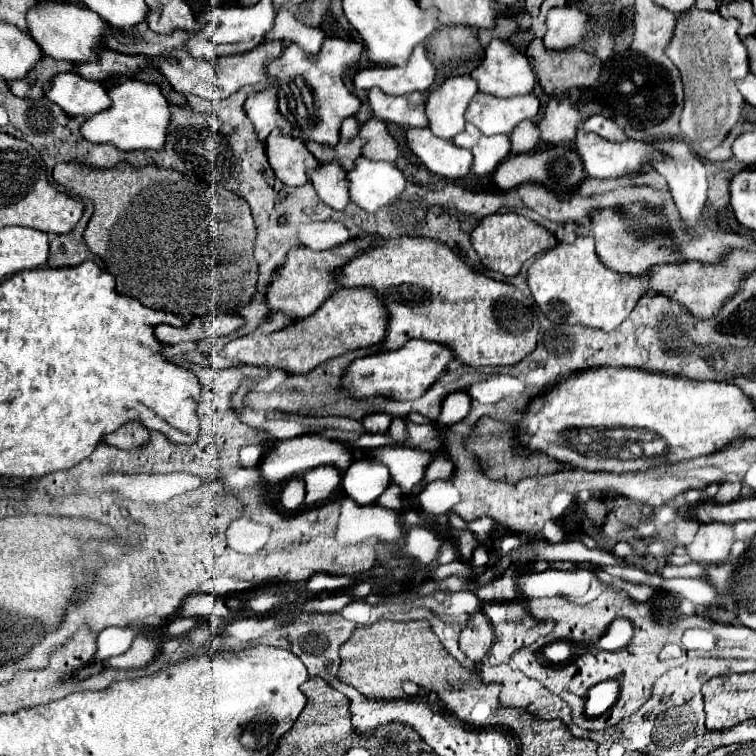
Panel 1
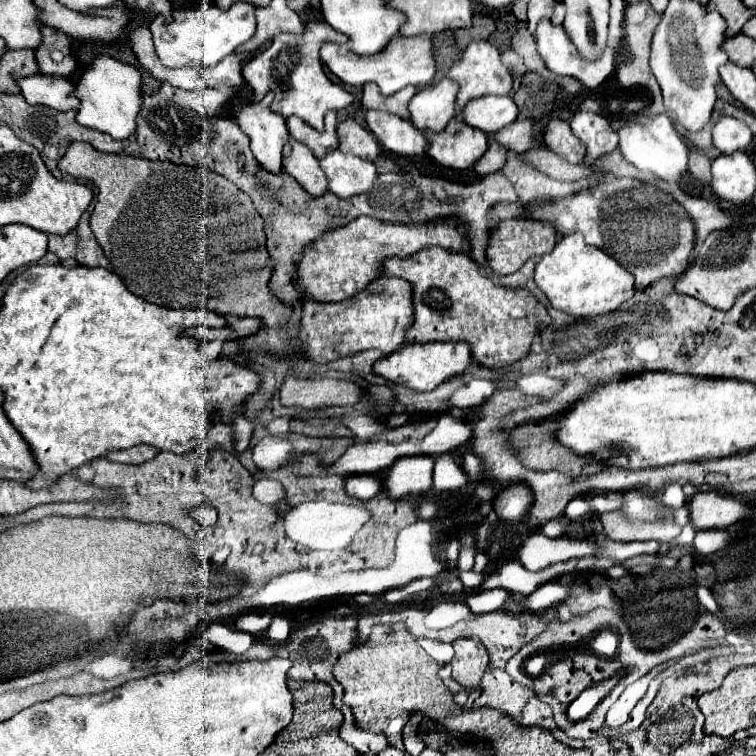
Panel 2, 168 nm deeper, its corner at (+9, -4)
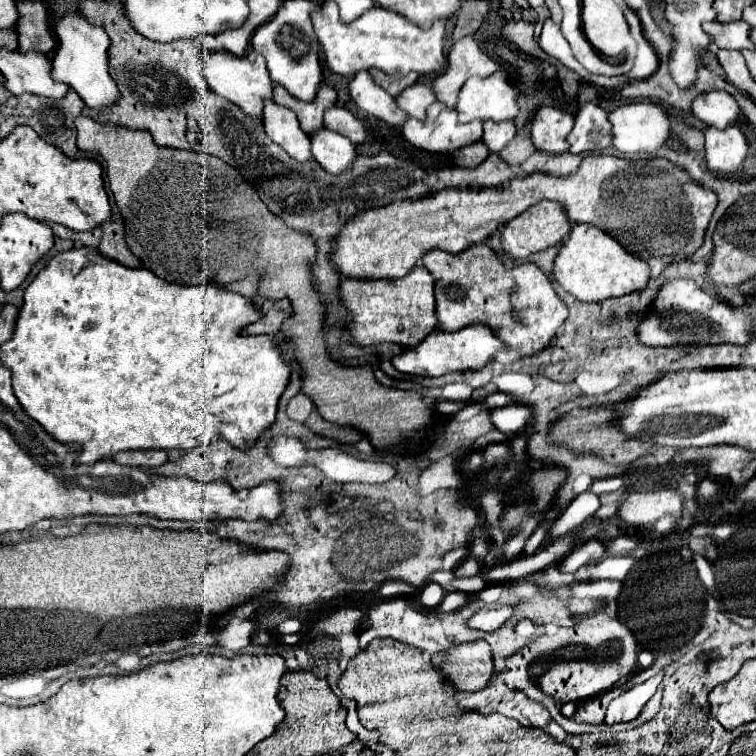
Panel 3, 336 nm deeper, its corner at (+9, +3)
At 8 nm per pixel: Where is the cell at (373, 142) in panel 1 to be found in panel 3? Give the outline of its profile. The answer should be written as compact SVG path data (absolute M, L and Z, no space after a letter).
M333 107L333 109L329 109L329 113L325 113L325 127L351 139L355 145L365 143L365 139L367 139L363 123L351 111L341 109L341 107Z

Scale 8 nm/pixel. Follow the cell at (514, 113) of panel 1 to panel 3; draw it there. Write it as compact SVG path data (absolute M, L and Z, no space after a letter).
M497 71L493 77L471 77L457 101L457 113L461 123L469 123L473 119L479 121L509 121L519 113L517 95L507 81L507 75Z

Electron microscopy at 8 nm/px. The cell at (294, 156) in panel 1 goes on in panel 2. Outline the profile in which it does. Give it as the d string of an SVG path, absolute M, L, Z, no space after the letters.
M273 92L263 100L237 102L231 112L239 128L251 138L251 152L265 170L277 174L283 170L283 144L289 138L285 118L271 110Z

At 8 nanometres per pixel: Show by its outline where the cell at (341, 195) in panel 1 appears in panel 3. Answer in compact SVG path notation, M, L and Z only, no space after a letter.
M275 101L265 105L263 113L263 127L265 133L279 145L283 147L289 157L293 157L299 163L307 163L313 159L311 155L311 139L301 133L297 115L291 109L281 109Z

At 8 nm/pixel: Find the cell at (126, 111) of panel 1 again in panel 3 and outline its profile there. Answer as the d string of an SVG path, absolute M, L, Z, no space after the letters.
M65 15L55 23L55 33L57 33L57 53L53 55L53 79L69 85L71 89L77 91L77 95L83 99L87 107L113 107L115 101L119 101L121 93L115 85L115 81L109 75L109 37L101 27L93 27L89 21L85 21L83 15Z

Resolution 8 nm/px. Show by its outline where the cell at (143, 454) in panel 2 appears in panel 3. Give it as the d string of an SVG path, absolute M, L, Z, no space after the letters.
M147 449L147 451L119 451L113 455L113 461L119 465L135 465L135 467L159 467L167 461L163 449Z

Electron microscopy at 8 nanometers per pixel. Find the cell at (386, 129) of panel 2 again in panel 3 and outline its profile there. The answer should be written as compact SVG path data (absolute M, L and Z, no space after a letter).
M361 71L353 77L349 83L349 93L363 111L379 121L385 121L391 127L401 127L407 121L407 115L397 107L395 99L373 83L369 71Z

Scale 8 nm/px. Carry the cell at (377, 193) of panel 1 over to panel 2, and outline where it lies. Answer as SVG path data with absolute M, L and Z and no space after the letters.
M341 150L329 152L329 156L319 160L319 166L329 178L329 190L341 198L367 194L377 180L373 162L343 154Z

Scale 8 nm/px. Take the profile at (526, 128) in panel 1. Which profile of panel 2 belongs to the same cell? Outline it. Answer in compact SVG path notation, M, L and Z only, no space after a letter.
M493 142L493 144L489 144L485 156L481 156L481 160L477 160L477 164L473 164L473 170L481 176L493 174L503 168L505 158L507 158L507 150L503 146L499 146L497 142Z

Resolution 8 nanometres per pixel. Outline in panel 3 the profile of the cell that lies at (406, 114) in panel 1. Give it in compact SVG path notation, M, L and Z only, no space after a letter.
M371 69L369 73L371 73L373 81L375 81L377 85L381 85L381 87L383 87L389 95L393 95L393 97L399 97L403 89L415 85L417 79L419 79L417 73L409 73L409 75L405 75L405 77L389 77L389 75L381 73L379 69Z

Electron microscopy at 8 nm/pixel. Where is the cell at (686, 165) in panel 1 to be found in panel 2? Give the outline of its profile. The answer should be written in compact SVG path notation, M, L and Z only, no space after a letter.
M657 114L653 118L647 118L645 122L623 126L619 130L619 150L627 162L637 166L639 170L653 172L663 180L679 182L687 174L689 148L685 140L679 136L679 132L675 130L675 122L671 120L669 114Z

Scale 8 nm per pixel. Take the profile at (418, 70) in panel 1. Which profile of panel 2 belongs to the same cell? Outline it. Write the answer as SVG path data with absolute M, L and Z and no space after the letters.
M393 36L393 40L389 40L389 44L373 54L373 56L357 56L355 52L345 52L341 50L341 46L327 42L325 44L325 64L329 66L329 70L345 84L349 86L363 86L367 82L375 82L381 90L381 94L391 96L399 90L403 90L405 86L417 86L417 88L425 88L427 84L431 84L433 76L435 76L435 60L433 60L433 38L431 36L413 36L413 38L405 38L405 36Z

